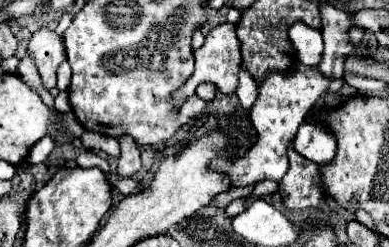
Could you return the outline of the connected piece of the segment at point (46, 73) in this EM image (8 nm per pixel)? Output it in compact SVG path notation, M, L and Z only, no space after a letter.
M43 27L33 33L29 41L29 51L33 55L35 67L41 75L45 89L53 89L57 85L57 67L65 59L65 47L61 39L55 35L55 31Z

